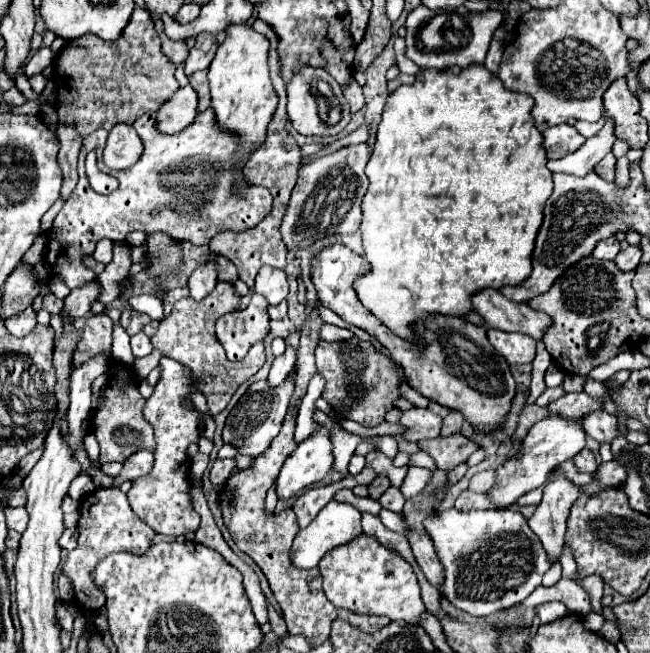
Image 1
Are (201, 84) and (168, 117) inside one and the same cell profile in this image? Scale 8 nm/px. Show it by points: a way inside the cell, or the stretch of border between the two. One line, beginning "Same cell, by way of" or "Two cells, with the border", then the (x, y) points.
Two cells, with the border (189, 84), (193, 86), (193, 88), (197, 91), (197, 94), (199, 95), (200, 113)

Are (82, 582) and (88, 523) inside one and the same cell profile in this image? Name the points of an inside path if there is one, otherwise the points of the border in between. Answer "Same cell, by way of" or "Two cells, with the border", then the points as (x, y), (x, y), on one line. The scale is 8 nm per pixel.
Same cell, by way of (82, 581), (97, 551)

